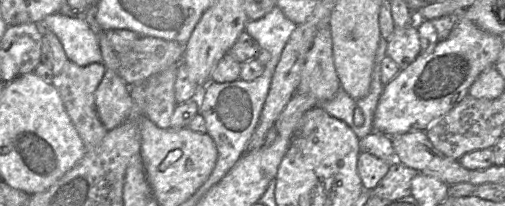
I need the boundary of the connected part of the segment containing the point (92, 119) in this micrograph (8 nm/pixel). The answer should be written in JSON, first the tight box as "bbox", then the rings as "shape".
{"bbox":[40,24,107,150],"shape":[[[43,24],[40,25],[43,29],[43,37],[48,41],[52,53],[52,84],[59,92],[65,110],[86,150],[92,150],[102,142],[107,133],[95,106],[95,91],[107,69],[103,63],[92,63],[86,66],[72,63],[56,35],[46,29]]]}

